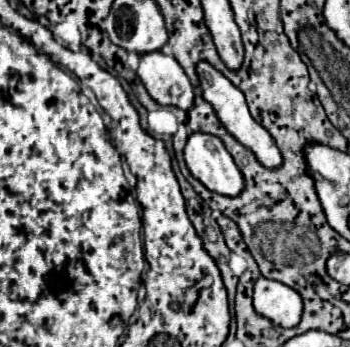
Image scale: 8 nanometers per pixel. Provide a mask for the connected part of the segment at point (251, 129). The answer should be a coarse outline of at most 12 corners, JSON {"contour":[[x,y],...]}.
{"contour":[[207,61],[197,63],[203,99],[267,169],[279,167],[273,137],[243,93]]}

